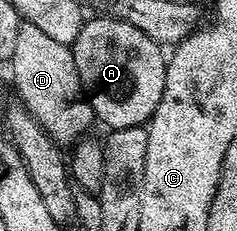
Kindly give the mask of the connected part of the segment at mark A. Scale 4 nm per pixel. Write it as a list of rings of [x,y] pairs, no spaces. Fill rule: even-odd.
[[[95,17],[84,22],[73,46],[81,81],[100,122],[113,131],[122,126],[136,130],[141,115],[155,115],[160,107],[167,84],[167,61],[163,59],[162,47],[149,38],[138,23],[119,18]]]

